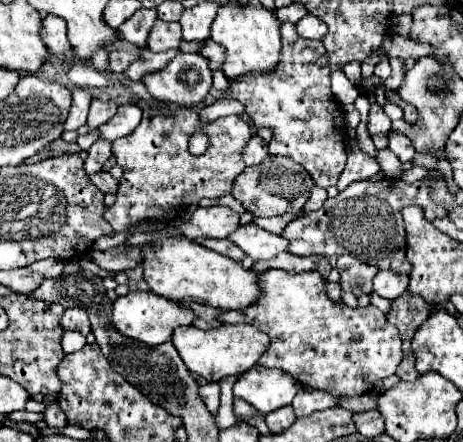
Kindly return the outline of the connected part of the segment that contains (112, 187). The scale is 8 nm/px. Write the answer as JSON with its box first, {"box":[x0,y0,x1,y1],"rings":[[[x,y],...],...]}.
{"box":[89,172,117,194],"rings":[[[95,172],[95,174],[91,174],[89,176],[89,182],[93,184],[93,186],[97,186],[103,194],[115,194],[117,192],[117,180],[113,180],[111,178],[111,174],[109,172]]]}

